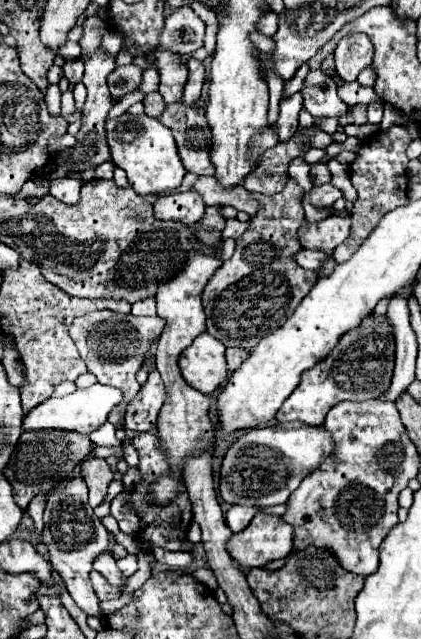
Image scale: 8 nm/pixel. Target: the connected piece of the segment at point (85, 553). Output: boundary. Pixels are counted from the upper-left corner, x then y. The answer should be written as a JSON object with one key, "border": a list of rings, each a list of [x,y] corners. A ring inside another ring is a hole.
{"border":[[[74,478],[64,488],[52,490],[48,494],[48,502],[46,502],[46,510],[44,510],[42,544],[48,548],[52,568],[64,580],[72,600],[78,604],[78,608],[84,610],[88,616],[102,620],[100,600],[92,590],[88,574],[92,570],[94,560],[100,556],[100,552],[108,550],[110,534],[104,528],[104,524],[96,518],[96,514],[92,512],[92,506],[88,504],[88,488],[82,478]]]}

